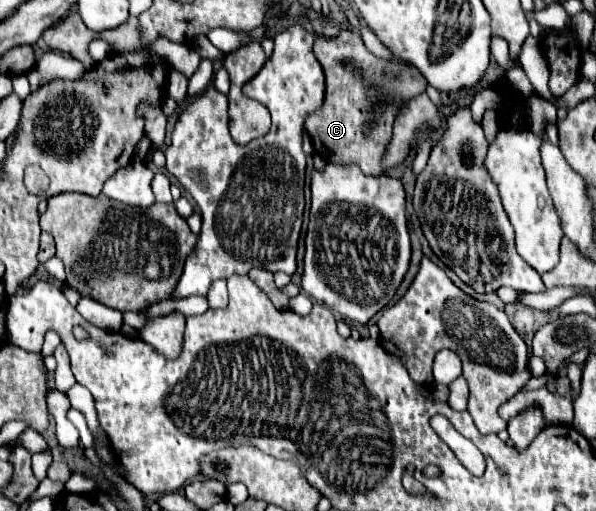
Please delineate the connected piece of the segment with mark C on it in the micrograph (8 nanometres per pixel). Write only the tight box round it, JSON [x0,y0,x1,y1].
[305,30,427,174]

